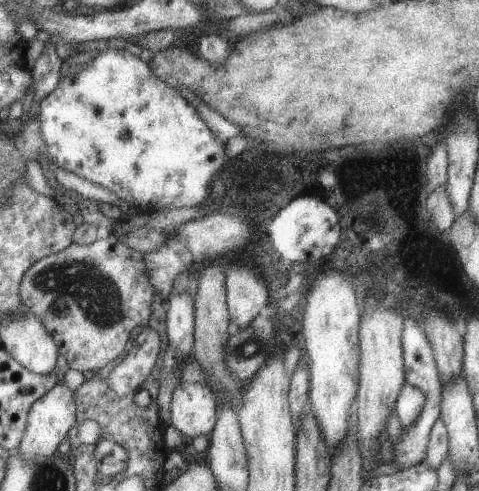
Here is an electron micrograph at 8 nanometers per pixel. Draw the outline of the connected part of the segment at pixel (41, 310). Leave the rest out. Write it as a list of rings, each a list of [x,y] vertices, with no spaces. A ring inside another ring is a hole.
[[[112,232],[106,237],[97,238],[93,244],[69,244],[67,248],[52,255],[36,259],[21,276],[19,300],[33,313],[43,328],[51,335],[58,354],[66,361],[67,367],[93,373],[115,360],[129,340],[129,332],[135,326],[146,326],[151,318],[151,302],[155,289],[147,278],[143,255],[121,244]]]

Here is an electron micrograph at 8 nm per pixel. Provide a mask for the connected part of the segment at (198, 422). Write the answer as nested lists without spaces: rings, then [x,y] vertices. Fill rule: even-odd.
[[[178,381],[170,398],[170,425],[188,440],[209,435],[217,418],[215,408],[210,386]]]

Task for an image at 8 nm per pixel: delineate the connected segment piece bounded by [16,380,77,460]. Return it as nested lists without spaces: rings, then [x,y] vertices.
[[[59,380],[51,390],[47,391],[47,394],[43,394],[41,398],[38,398],[29,409],[26,418],[27,426],[23,438],[21,438],[21,442],[16,448],[21,454],[21,459],[51,458],[51,456],[57,454],[56,450],[59,442],[66,438],[68,429],[77,420],[75,413],[76,404],[73,392]]]

